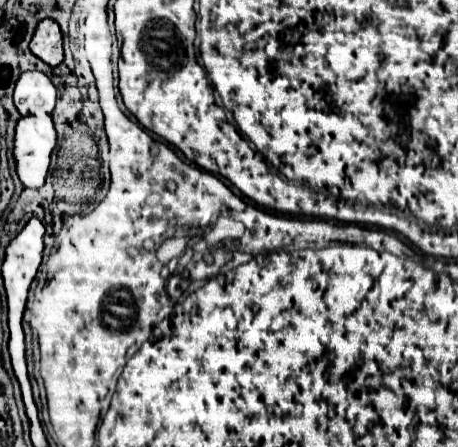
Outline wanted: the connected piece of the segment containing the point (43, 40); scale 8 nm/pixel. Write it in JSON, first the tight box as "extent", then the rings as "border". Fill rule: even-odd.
{"extent":[30,19,64,67],"border":[[[44,19],[44,21],[38,23],[38,27],[34,31],[34,37],[30,41],[30,51],[52,67],[62,63],[62,59],[64,59],[62,31],[60,31],[56,21]]]}

